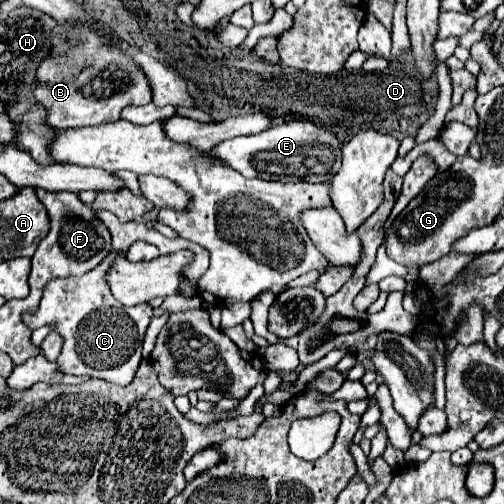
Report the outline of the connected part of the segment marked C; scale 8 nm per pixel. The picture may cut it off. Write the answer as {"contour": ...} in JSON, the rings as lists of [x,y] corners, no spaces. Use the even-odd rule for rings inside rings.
{"contour":[[[110,253],[96,269],[76,279],[52,279],[44,287],[38,311],[24,313],[22,319],[32,330],[41,325],[56,325],[56,333],[64,337],[64,347],[58,357],[58,365],[64,373],[92,375],[118,385],[128,385],[142,359],[142,339],[152,319],[152,307],[148,303],[124,307],[112,297],[104,277],[114,259],[116,255]]]}

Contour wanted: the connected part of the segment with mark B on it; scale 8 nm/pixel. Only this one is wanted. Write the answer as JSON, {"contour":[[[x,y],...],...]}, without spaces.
{"contour":[[[56,25],[50,55],[36,71],[34,101],[44,107],[46,123],[54,131],[62,131],[68,127],[118,121],[124,107],[150,103],[152,89],[148,87],[148,79],[144,79],[144,71],[140,71],[124,51],[104,47],[92,31],[68,31],[68,27]]]}

